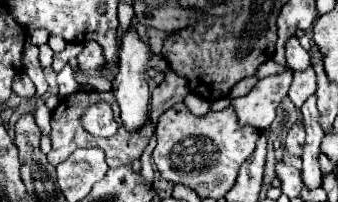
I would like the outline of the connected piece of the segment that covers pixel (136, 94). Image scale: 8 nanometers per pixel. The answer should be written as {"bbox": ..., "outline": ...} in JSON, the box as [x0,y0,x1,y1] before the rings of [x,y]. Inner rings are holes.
{"bbox":[112,26,167,130],"outline":[[[128,26],[128,30],[124,30],[122,34],[122,44],[120,44],[120,74],[116,78],[116,82],[112,82],[112,92],[120,104],[122,110],[122,122],[128,130],[138,130],[142,128],[142,124],[146,122],[148,116],[148,102],[150,102],[150,90],[146,84],[146,69],[151,68],[165,73],[167,70],[167,62],[161,56],[154,56],[148,48],[148,44],[144,44],[138,36],[138,30]]]}

